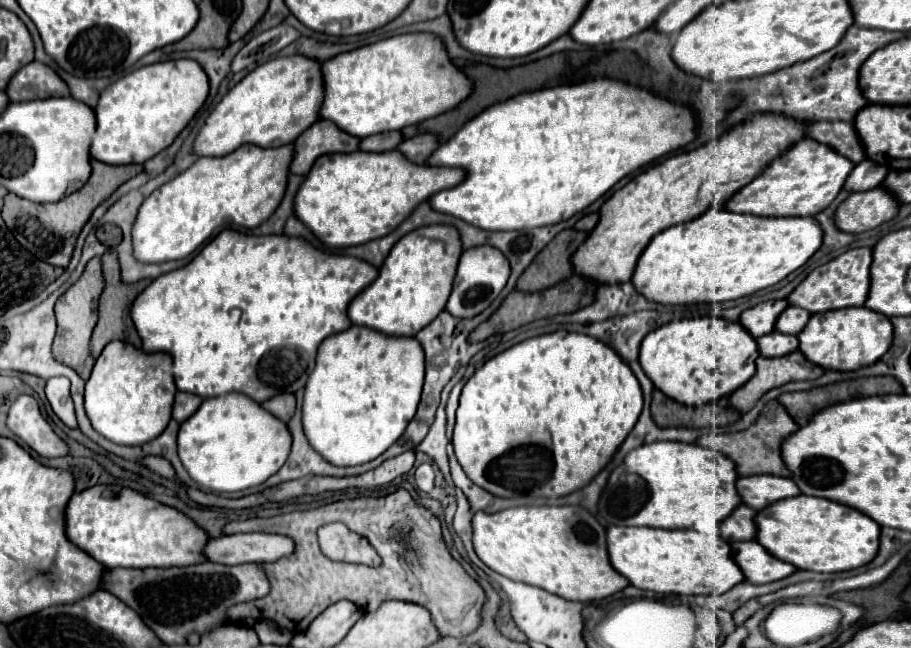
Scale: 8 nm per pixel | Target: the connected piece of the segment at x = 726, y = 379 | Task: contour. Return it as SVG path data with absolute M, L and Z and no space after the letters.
M691 318L669 322L649 332L641 344L639 364L669 398L687 406L703 406L741 388L755 374L757 342L737 322L723 318Z

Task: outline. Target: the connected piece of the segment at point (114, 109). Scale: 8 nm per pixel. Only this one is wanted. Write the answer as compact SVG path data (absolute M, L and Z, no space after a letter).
M191 58L143 66L101 92L91 156L105 164L143 164L169 148L209 96L209 78Z

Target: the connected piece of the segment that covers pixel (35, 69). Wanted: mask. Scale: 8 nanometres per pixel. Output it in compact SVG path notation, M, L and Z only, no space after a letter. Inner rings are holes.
M31 62L11 78L5 92L9 94L11 102L23 102L37 98L69 96L69 86L49 66L41 62Z

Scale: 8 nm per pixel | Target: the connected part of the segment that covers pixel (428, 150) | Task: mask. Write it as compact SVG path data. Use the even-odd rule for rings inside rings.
M419 134L413 136L409 140L403 140L403 144L399 144L397 150L401 150L411 162L415 164L425 164L429 160L429 156L439 148L439 136L437 134Z

